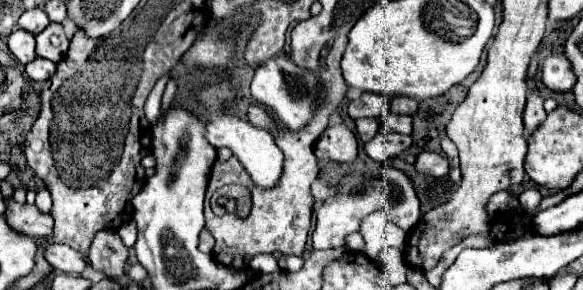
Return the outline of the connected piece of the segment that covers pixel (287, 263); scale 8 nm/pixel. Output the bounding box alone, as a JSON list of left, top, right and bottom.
[279,255,304,271]

